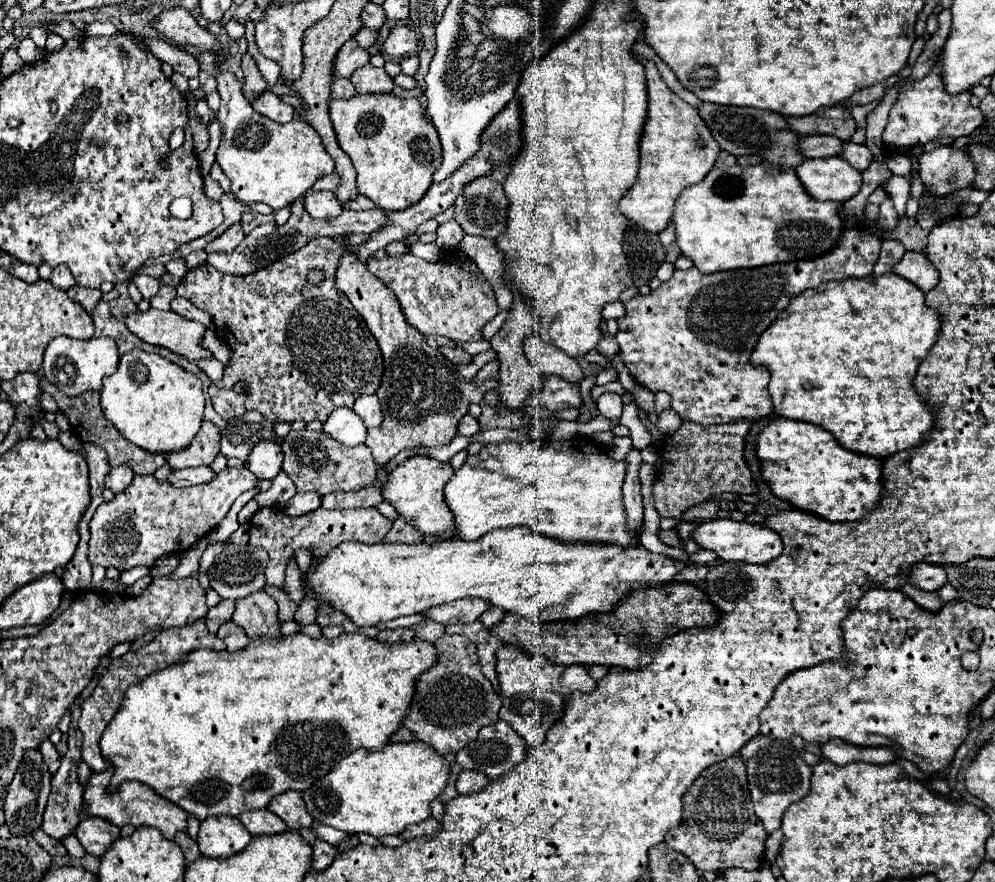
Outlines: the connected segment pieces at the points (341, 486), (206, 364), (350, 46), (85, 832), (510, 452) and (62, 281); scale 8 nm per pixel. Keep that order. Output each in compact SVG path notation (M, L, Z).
M290 430L282 440L282 452L282 470L296 484L298 492L316 490L320 494L328 494L334 490L360 490L376 482L376 464L370 458L370 450L366 448L366 444L350 448L332 440L330 436L324 436L324 432Z
M208 358L208 360L196 360L196 364L208 374L208 378L212 382L218 382L222 380L222 374L224 374L224 364L218 362L216 358Z
M348 40L336 54L334 64L332 64L332 74L334 78L344 78L352 76L352 72L364 64L368 64L370 54L356 44L356 40Z
M84 818L80 820L80 824L76 826L74 834L78 836L80 844L84 846L84 850L92 856L104 856L104 852L108 852L108 848L112 846L112 842L116 838L120 838L120 828L110 824L104 818Z
M550 440L550 442L498 442L498 444L486 444L478 454L468 456L468 460L464 462L464 466L460 470L454 472L452 480L446 484L444 488L444 496L446 496L446 504L448 508L454 512L454 520L456 520L456 532L454 534L444 534L440 538L464 538L464 540L478 540L480 536L488 534L490 530L496 528L512 528L512 526L520 526L526 524L530 526L536 534L540 536L552 536L558 540L566 540L566 542L616 542L622 546L636 546L638 540L630 536L628 526L626 526L626 514L624 514L624 504L622 504L622 484L624 484L624 476L626 476L626 460L614 460L612 456L608 456L604 450L600 450L596 444L592 442L580 442L580 440L570 440L570 442L558 442L558 440Z
M56 266L54 270L52 270L52 276L50 276L50 282L54 282L54 284L58 284L60 288L64 288L64 290L68 290L70 286L74 286L76 284L76 280L74 280L74 276L72 276L72 272L68 270L68 266Z

